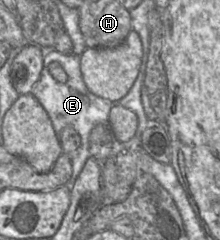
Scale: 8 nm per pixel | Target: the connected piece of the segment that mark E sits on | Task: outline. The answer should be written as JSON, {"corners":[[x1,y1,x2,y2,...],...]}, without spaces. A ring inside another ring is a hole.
{"corners":[[54,48,43,49,46,50,43,61,44,68,41,72,39,80,33,86,30,94,32,94,39,101,39,103,47,112,58,139,63,128,66,126,72,126,78,132,81,138,80,146,78,147,77,151,73,152,73,157,71,157,71,178,64,185,71,190,87,159,91,156,89,152,90,133,97,124,107,123,109,111,113,106,113,102,98,97,87,89,80,69,80,56,73,54,65,55,58,52],[53,62,58,63,66,73,67,80,65,83,60,83,52,77,48,67,50,63]]}

